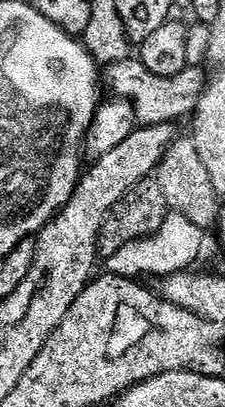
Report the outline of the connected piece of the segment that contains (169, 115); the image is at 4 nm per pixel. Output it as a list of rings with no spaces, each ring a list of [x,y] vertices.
[[[130,59],[118,65],[108,66],[104,70],[103,77],[108,88],[110,85],[117,92],[114,94],[118,98],[133,103],[133,110],[137,112],[137,120],[142,126],[168,125],[177,123],[180,117],[188,118],[195,113],[196,105],[206,89],[205,71],[201,67],[187,67],[174,77],[160,77],[147,71],[147,67],[143,67],[140,59]]]

